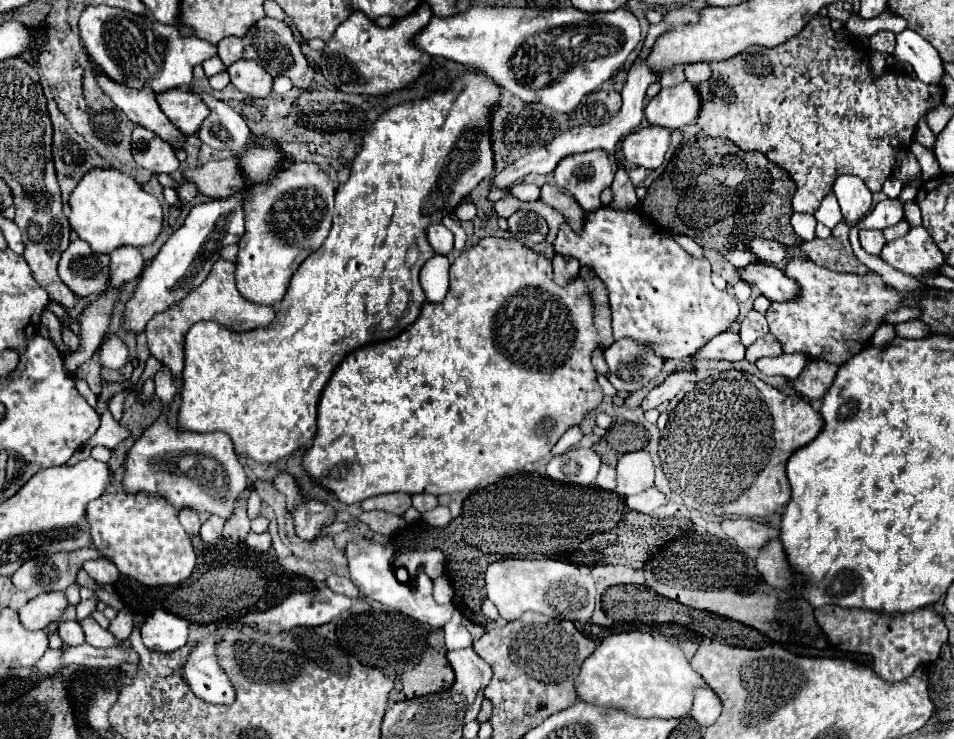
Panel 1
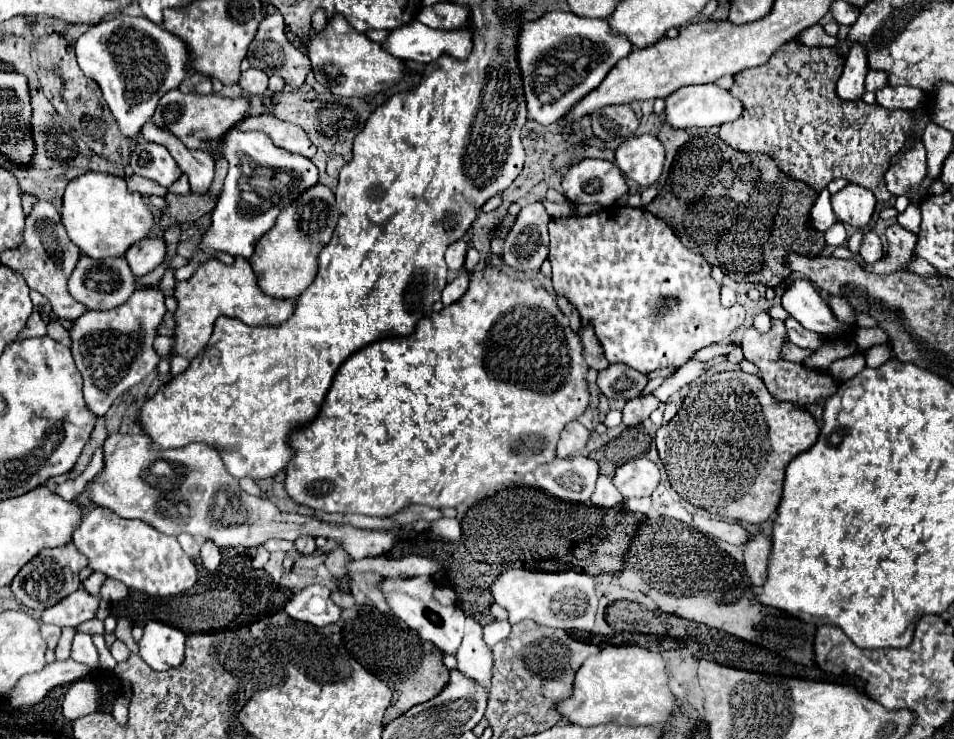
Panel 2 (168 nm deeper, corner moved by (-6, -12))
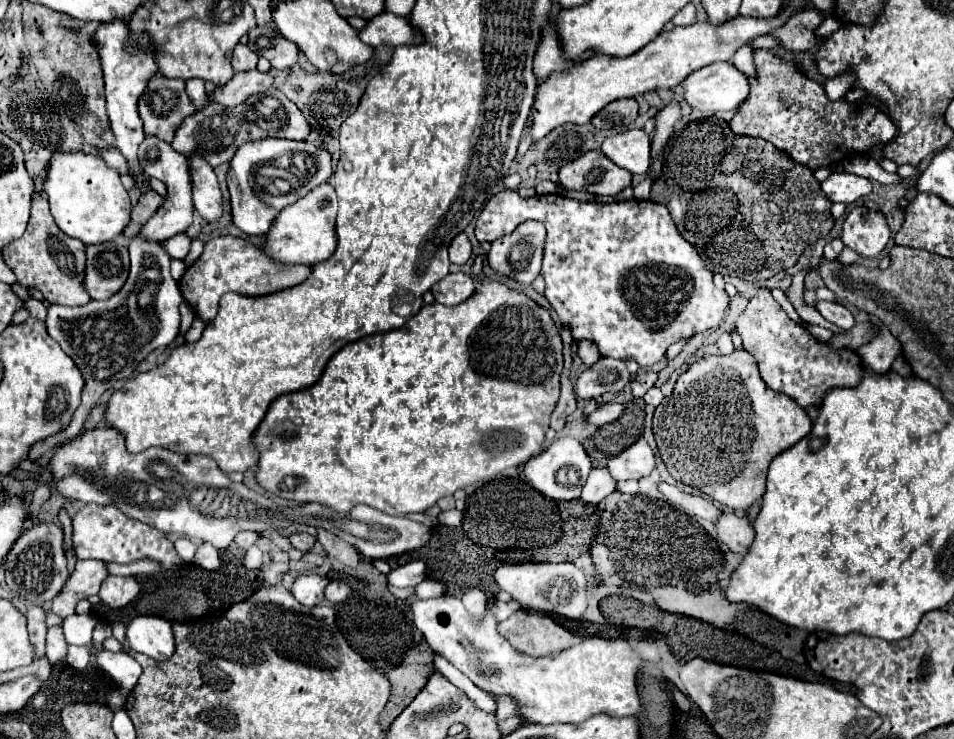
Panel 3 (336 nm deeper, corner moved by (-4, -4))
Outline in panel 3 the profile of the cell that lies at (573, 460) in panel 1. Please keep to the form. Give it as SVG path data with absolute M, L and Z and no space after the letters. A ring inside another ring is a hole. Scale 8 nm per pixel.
M560 437L556 439L548 449L544 449L540 455L532 457L526 465L524 465L524 473L528 483L540 491L542 495L554 499L554 501L572 501L580 497L580 491L588 479L588 473L592 469L590 457L584 451L582 443L578 443L576 439L570 437Z

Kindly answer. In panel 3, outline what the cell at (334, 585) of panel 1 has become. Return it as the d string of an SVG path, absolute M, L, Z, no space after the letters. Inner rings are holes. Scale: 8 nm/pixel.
M330 581L326 587L326 601L330 603L340 603L352 593L352 585L344 581Z

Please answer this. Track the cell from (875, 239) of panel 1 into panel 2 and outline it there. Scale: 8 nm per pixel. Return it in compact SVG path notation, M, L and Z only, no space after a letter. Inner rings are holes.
M864 231L864 239L860 245L860 257L864 259L864 263L876 263L878 259L882 259L882 241L874 231Z

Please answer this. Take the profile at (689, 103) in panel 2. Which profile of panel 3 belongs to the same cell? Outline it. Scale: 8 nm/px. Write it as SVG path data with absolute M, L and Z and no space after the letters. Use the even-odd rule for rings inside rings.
M714 63L682 81L684 101L700 111L734 111L748 97L748 81L732 63Z

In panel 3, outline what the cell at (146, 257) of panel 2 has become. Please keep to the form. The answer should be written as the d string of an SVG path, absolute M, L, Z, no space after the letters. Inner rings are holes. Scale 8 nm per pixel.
M146 137L140 143L138 149L138 163L142 167L142 171L148 177L158 177L160 181L164 181L168 185L168 201L160 207L160 211L156 211L156 215L142 227L142 231L138 233L140 239L152 241L152 243L164 243L174 235L184 233L190 225L192 225L192 187L190 187L190 175L188 175L188 163L186 157L180 155L178 151L174 151L170 147L170 143L158 139L158 137Z

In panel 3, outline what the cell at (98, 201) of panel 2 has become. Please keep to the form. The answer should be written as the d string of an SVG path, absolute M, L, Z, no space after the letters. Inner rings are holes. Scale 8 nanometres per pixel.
M56 153L48 165L44 191L50 201L50 211L60 229L80 239L84 245L114 241L130 223L132 203L120 181L120 173L104 163L102 157L90 153Z

